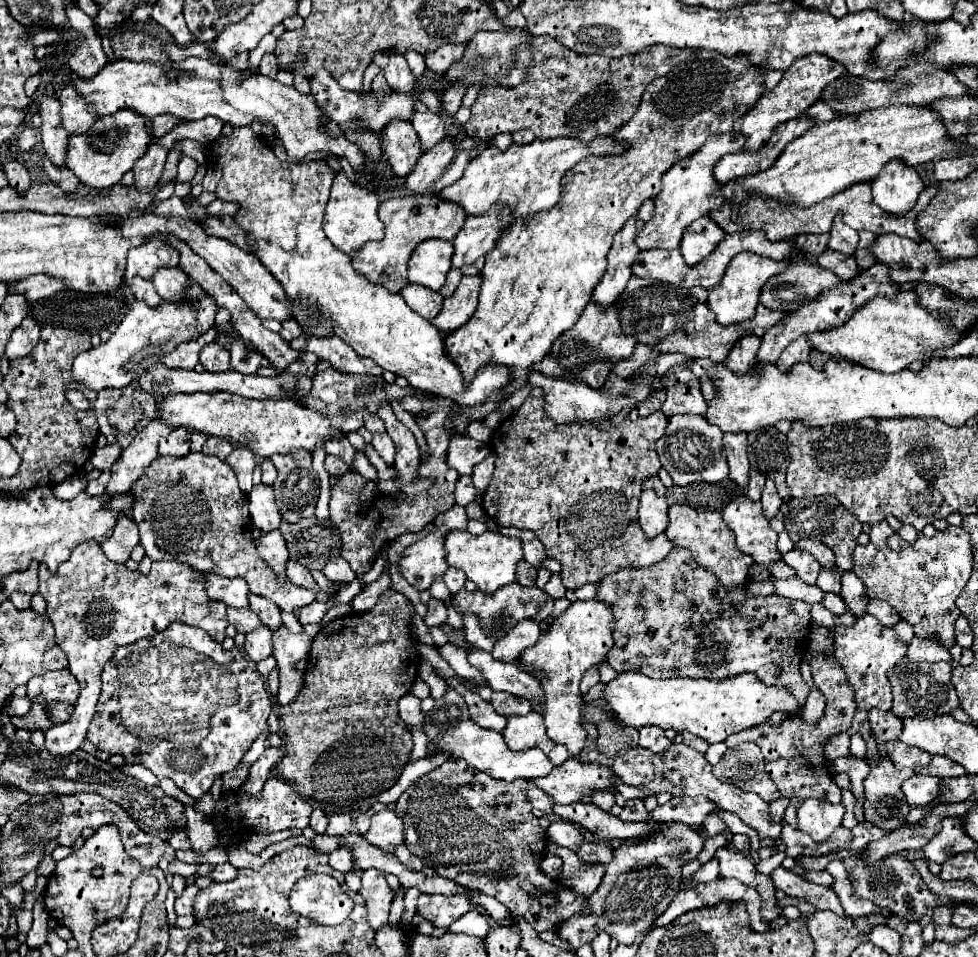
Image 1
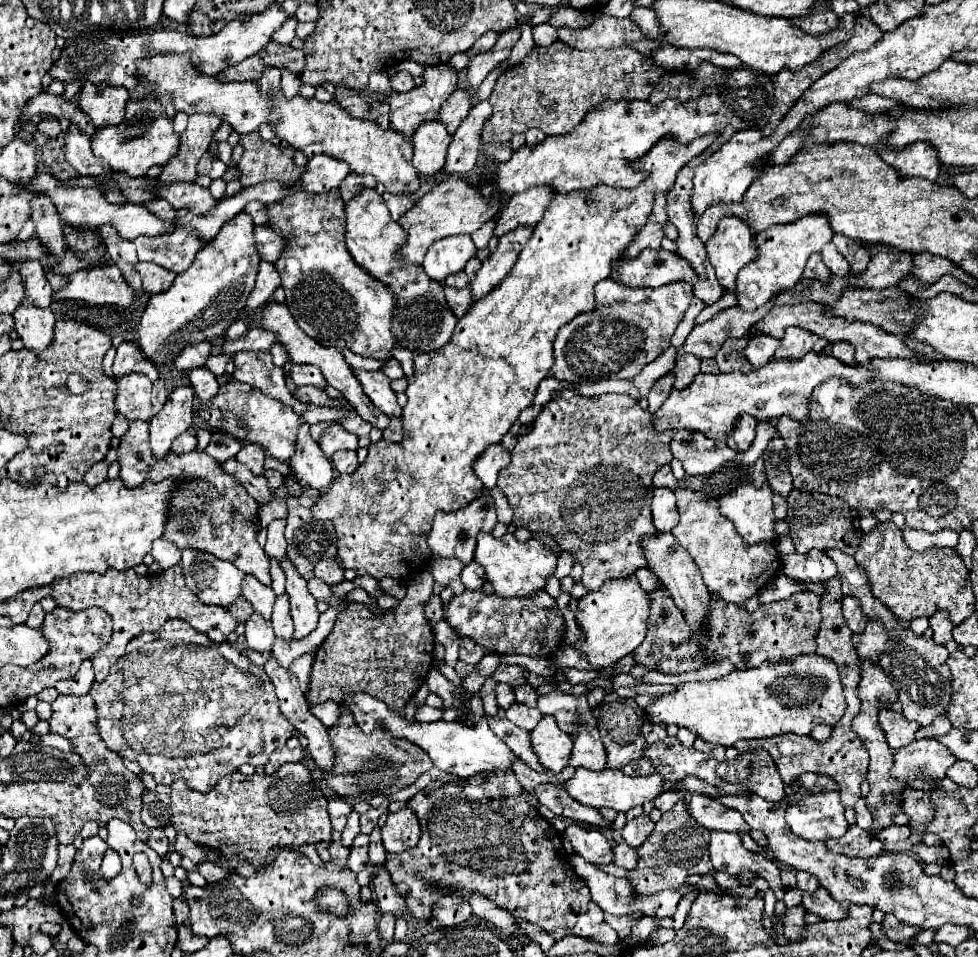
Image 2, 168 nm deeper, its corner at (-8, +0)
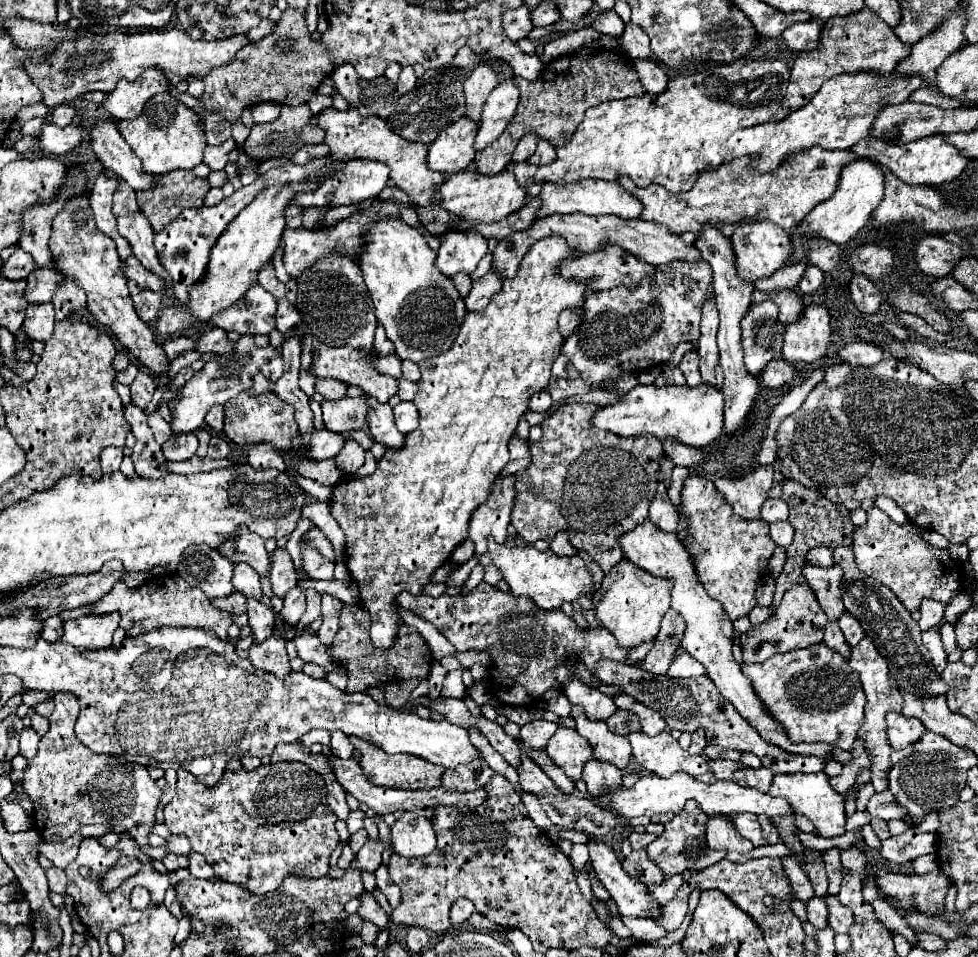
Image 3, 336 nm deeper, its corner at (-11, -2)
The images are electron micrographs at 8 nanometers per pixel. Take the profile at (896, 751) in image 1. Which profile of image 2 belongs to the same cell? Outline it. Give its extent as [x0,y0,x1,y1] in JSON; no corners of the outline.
[892,739,958,793]

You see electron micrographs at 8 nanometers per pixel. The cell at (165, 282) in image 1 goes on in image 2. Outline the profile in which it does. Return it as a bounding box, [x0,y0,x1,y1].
[136,263,176,295]

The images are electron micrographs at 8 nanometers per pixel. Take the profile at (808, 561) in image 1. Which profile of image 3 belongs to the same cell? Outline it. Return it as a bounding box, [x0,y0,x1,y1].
[807,547,833,567]

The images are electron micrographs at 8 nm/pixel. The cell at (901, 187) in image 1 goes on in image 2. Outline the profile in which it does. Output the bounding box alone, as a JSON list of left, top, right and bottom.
[876,141,940,179]

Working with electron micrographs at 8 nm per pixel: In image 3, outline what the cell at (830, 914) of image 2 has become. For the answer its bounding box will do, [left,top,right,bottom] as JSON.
[823,895,853,933]

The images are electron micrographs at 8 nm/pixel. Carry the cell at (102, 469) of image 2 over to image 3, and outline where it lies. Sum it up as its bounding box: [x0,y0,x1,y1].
[101,447,123,477]

